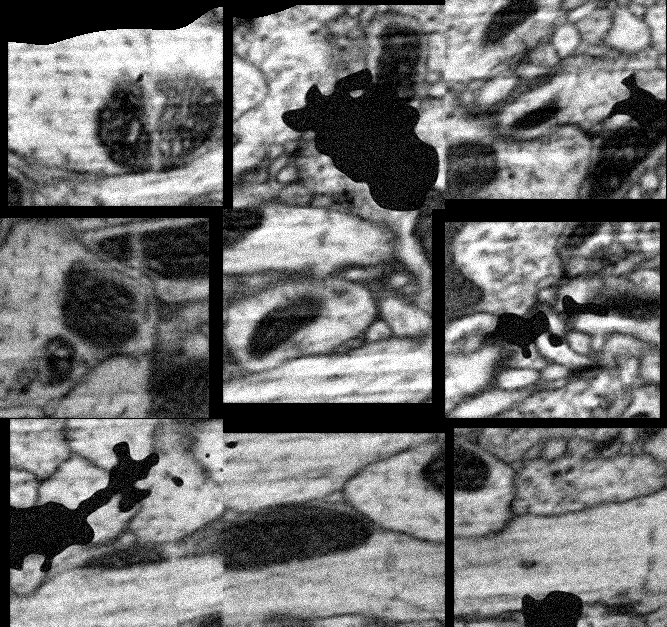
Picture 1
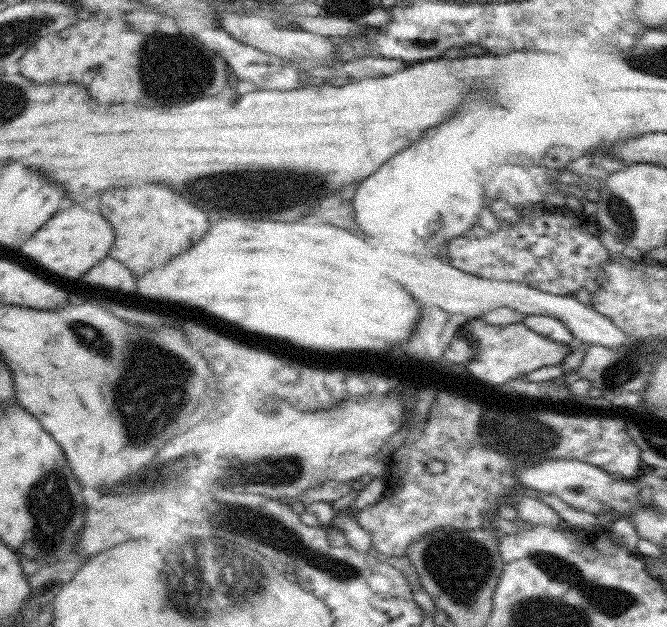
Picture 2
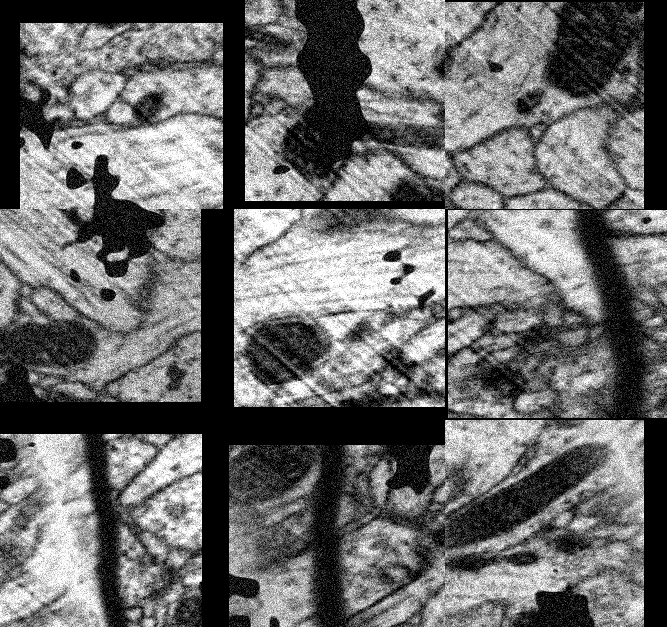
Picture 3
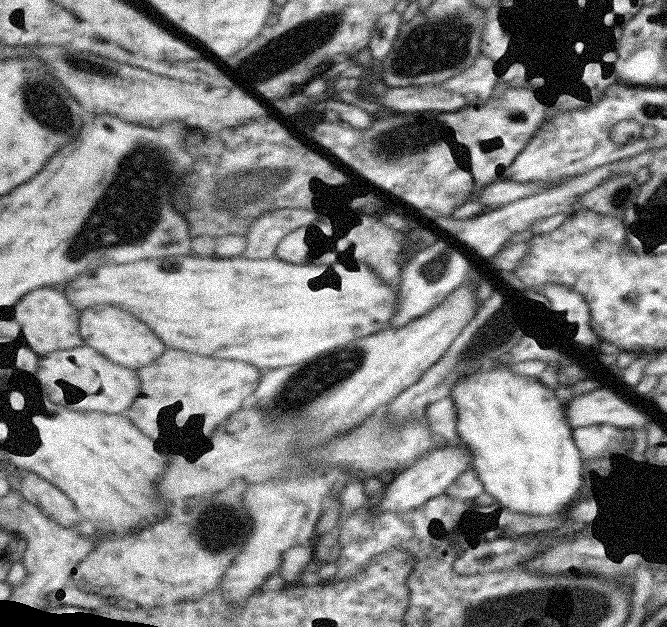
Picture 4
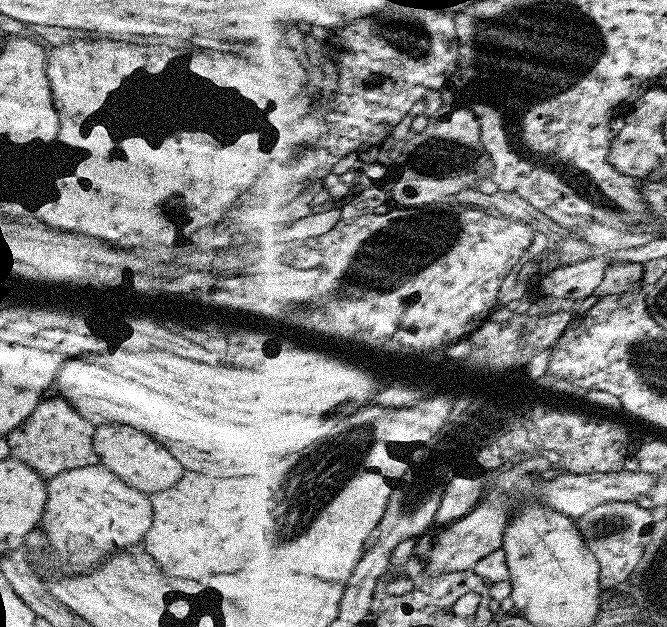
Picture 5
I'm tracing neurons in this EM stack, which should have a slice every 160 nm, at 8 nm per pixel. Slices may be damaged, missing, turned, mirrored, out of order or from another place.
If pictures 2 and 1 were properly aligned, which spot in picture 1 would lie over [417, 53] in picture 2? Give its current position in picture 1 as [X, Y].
[466, 626]

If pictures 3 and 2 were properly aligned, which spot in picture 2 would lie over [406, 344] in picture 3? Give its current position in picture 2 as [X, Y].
[288, 51]

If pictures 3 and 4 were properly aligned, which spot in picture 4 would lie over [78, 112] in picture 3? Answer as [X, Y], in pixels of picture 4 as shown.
[254, 243]

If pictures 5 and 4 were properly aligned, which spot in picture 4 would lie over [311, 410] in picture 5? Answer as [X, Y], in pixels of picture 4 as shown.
[298, 328]

